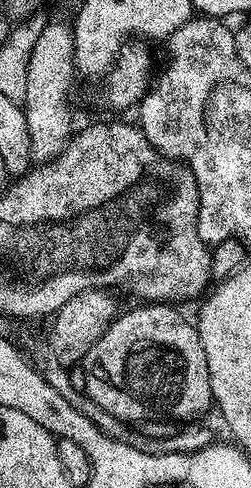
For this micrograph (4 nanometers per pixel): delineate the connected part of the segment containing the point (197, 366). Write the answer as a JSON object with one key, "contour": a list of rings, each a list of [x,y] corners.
{"contour":[[[150,301],[147,302],[145,305],[138,305],[142,307],[134,307],[131,309],[131,311],[124,310],[117,316],[117,318],[114,320],[114,322],[110,325],[110,327],[107,329],[106,332],[103,333],[102,336],[100,336],[99,340],[96,341],[93,348],[91,348],[89,356],[88,356],[88,362],[85,364],[85,370],[87,375],[87,387],[85,389],[85,393],[90,396],[90,399],[96,403],[96,405],[100,405],[102,409],[106,409],[108,413],[113,415],[113,417],[116,417],[118,419],[122,419],[123,422],[129,425],[139,425],[140,423],[144,422],[146,419],[170,419],[175,421],[194,421],[197,419],[194,419],[197,417],[197,415],[202,415],[205,413],[206,410],[211,410],[212,407],[212,400],[214,397],[214,394],[212,393],[212,385],[210,384],[210,378],[208,377],[208,357],[204,357],[204,345],[200,341],[200,337],[198,336],[198,328],[195,326],[193,322],[190,323],[188,320],[185,319],[184,316],[181,315],[179,308],[174,305],[167,305],[165,302],[162,301]]]}

